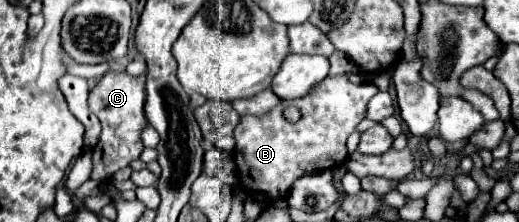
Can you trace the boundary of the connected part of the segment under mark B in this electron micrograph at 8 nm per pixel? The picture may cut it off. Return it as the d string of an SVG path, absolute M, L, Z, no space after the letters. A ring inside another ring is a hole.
M346 75L326 77L306 97L294 101L282 101L272 113L262 117L246 115L234 129L236 147L232 151L240 171L240 185L248 193L264 195L268 201L286 199L292 183L306 173L334 169L348 157L346 139L356 131L358 123L366 117L368 101L378 93L372 83L352 85ZM292 105L300 109L302 119L298 123L284 119L284 109Z

